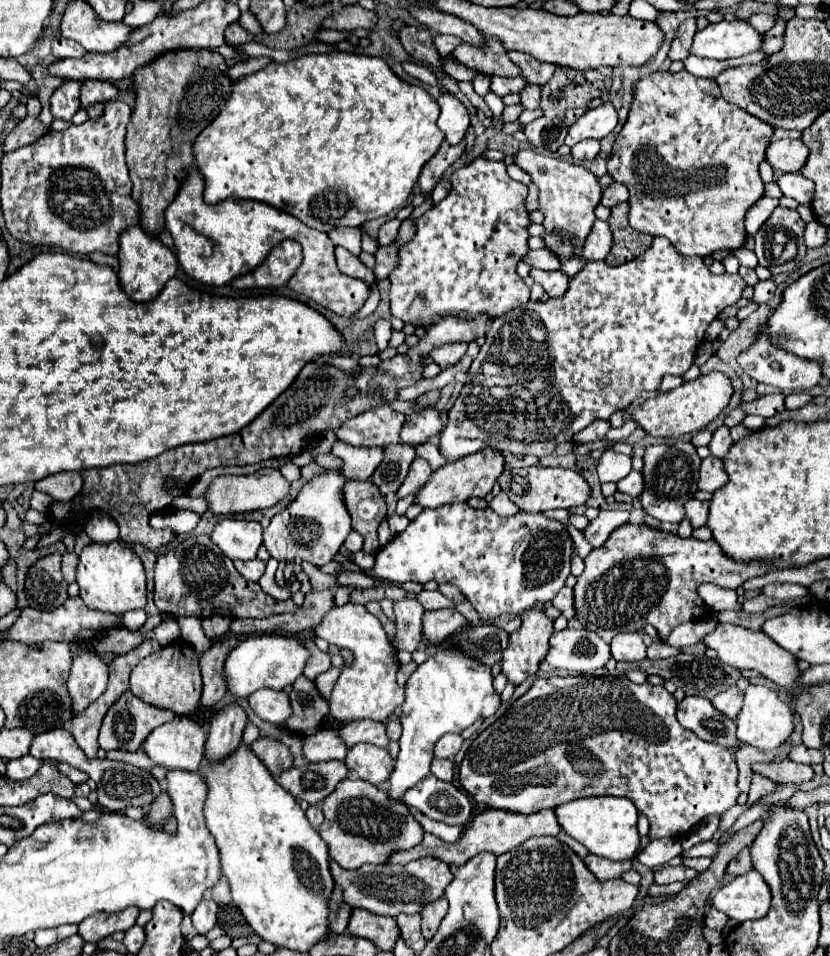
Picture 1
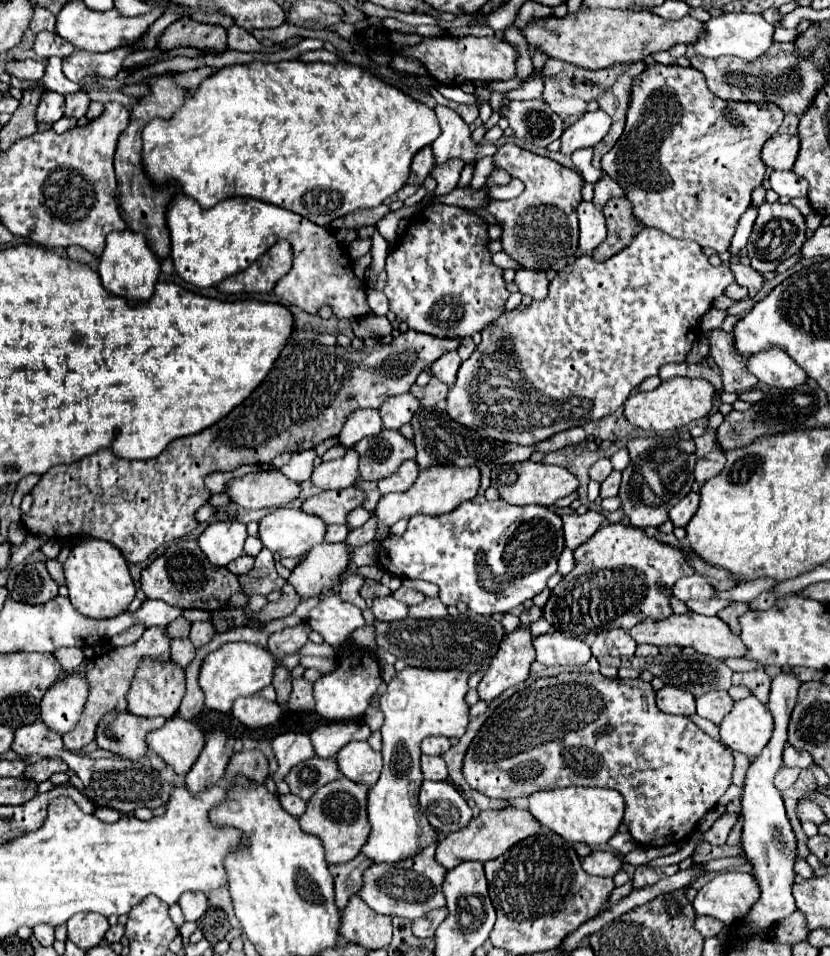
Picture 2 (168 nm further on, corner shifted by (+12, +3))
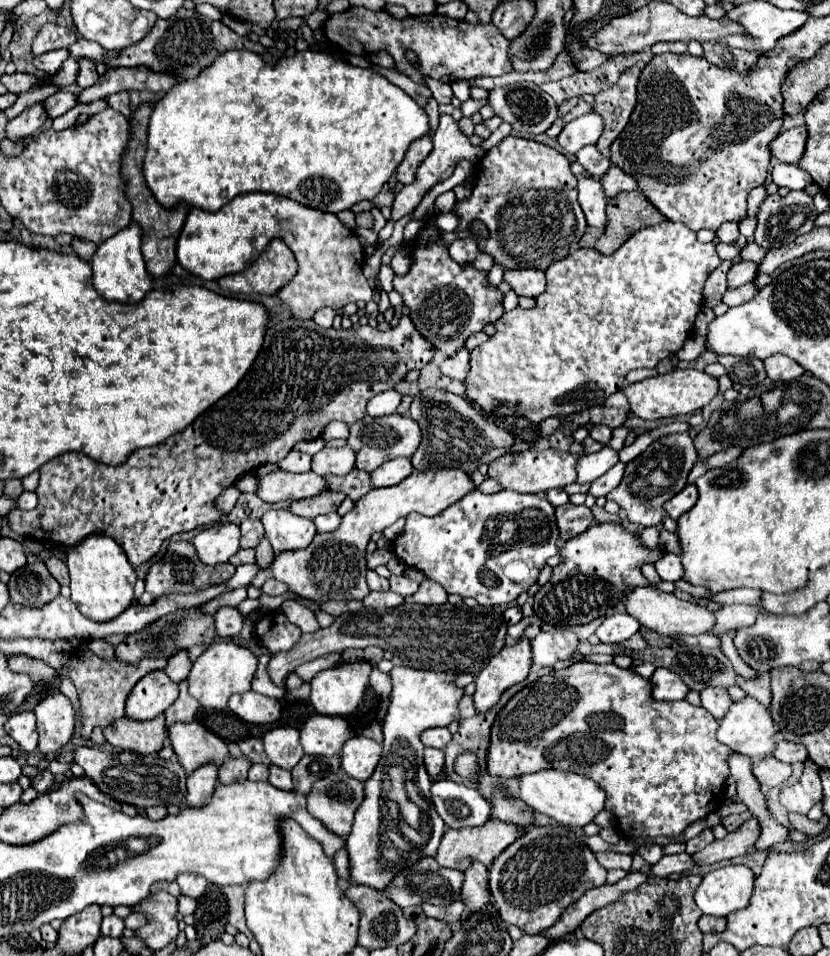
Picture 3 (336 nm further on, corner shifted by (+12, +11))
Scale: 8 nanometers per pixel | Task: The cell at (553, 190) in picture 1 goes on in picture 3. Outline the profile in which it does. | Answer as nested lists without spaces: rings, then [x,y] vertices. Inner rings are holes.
[[[507,136],[475,166],[475,178],[477,184],[473,186],[471,198],[455,204],[455,214],[461,218],[457,236],[471,236],[471,222],[481,220],[491,236],[487,240],[475,240],[497,264],[505,268],[547,270],[555,260],[579,248],[577,244],[585,234],[587,222],[577,202],[577,178],[561,152],[533,140]]]

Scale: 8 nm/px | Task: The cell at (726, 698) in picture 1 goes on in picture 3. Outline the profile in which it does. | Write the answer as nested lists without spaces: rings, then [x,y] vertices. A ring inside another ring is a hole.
[[[705,688],[699,694],[701,694],[703,708],[717,720],[721,720],[733,704],[733,700],[731,700],[731,696],[727,694],[725,688]]]

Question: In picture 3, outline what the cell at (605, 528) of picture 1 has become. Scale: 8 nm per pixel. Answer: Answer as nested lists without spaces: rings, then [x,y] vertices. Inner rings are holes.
[[[567,502],[563,506],[557,506],[555,508],[555,518],[557,518],[561,540],[569,540],[569,538],[585,532],[595,522],[591,508],[575,506],[571,502]]]

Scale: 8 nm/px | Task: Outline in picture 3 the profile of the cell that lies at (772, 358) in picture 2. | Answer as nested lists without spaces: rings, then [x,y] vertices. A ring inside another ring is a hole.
[[[773,354],[765,358],[765,370],[771,380],[785,380],[785,382],[805,372],[795,360],[789,360],[785,354]]]

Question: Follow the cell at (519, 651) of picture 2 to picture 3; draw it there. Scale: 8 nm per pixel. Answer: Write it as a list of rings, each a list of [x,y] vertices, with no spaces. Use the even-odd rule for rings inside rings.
[[[521,638],[513,646],[503,646],[501,652],[497,656],[493,656],[493,660],[479,672],[479,676],[475,680],[477,690],[473,694],[473,700],[475,700],[477,712],[485,714],[493,704],[497,704],[499,696],[503,694],[503,690],[507,690],[513,684],[523,682],[527,678],[527,674],[529,674],[529,666],[531,666],[531,648],[529,648],[529,640],[527,638]]]

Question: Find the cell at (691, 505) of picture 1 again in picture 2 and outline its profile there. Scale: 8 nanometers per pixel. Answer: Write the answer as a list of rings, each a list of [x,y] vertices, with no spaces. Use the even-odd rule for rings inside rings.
[[[689,492],[679,504],[675,504],[669,510],[669,520],[673,522],[673,526],[687,526],[693,514],[697,512],[697,508],[699,508],[699,494]]]

